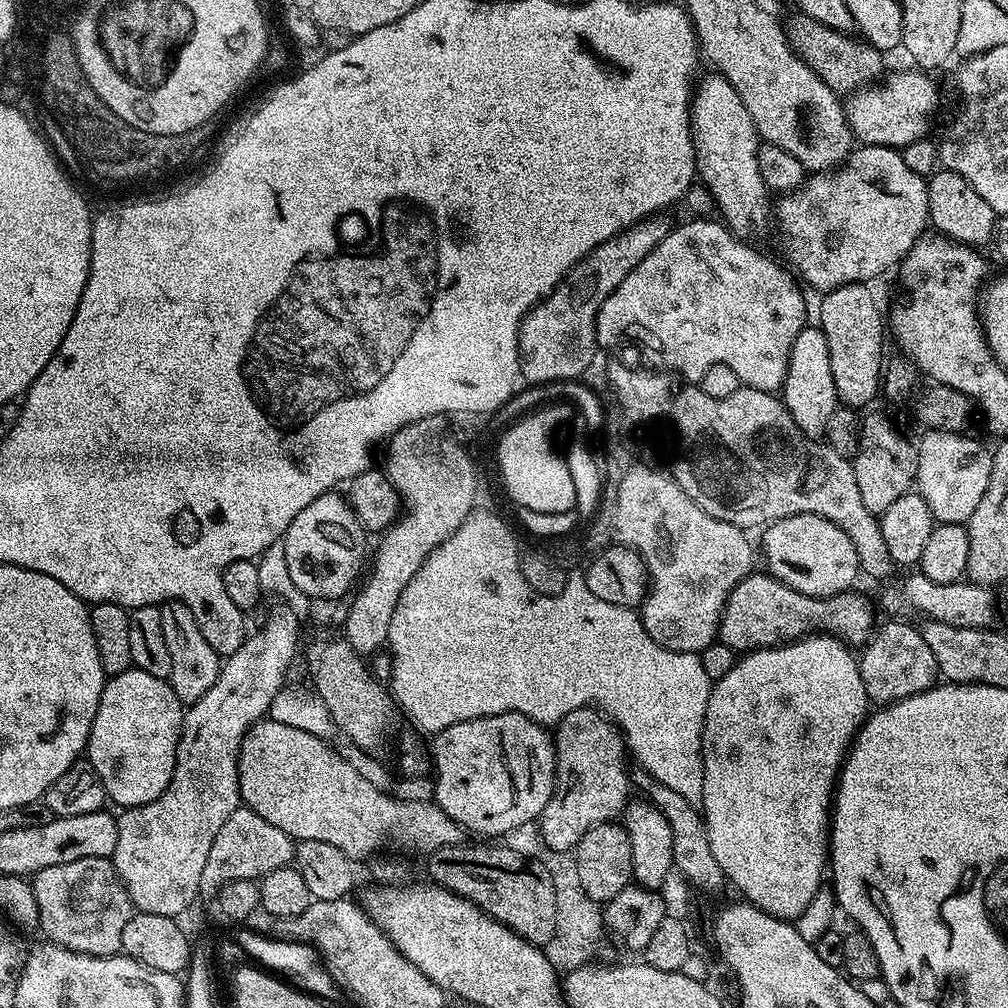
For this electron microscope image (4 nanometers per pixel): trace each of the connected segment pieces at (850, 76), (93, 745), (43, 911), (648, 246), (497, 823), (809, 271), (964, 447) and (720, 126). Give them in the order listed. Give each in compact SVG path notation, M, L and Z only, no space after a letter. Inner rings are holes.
M796 14L792 21L787 21L786 31L792 49L806 66L810 66L810 70L814 70L814 74L818 74L818 78L822 78L822 82L826 82L826 86L830 86L830 90L851 94L881 79L885 57L867 43L858 44L851 40L851 35L830 30L830 26L822 26L822 22L814 22L814 18L803 14Z
M135 666L127 668L122 674L111 677L105 683L102 690L102 698L98 702L98 714L94 714L94 722L92 729L88 735L88 747L86 749L86 759L88 763L94 766L94 770L98 774L98 778L104 787L105 797L109 801L112 800L116 804L120 804L121 809L137 808L143 804L154 802L166 790L166 786L170 786L170 778L174 774L174 766L176 765L176 747L180 741L180 732L184 728L184 713L186 711L185 705L181 704L180 699L174 694L171 683L162 678L154 678L154 674L146 674L142 669Z
M107 856L78 858L74 862L62 862L58 866L46 866L46 870L35 873L30 880L34 896L38 898L40 928L53 944L81 952L87 956L115 956L122 949L122 930L134 914L132 899L121 882L116 867Z
M657 214L639 220L629 228L599 244L594 251L573 266L566 282L535 304L520 324L520 375L529 385L553 381L575 381L592 364L598 353L596 319L602 302L666 238L674 227L668 214Z
M503 712L493 716L479 716L473 720L458 722L454 726L446 726L446 730L435 733L433 740L436 741L433 742L432 748L430 744L430 764L434 772L436 768L436 796L434 796L434 802L446 815L454 818L454 822L458 822L458 826L464 829L465 833L472 835L473 832L476 836L504 836L507 832L512 832L515 828L530 823L531 820L532 823L539 821L546 802L550 802L552 787L556 781L556 745L545 725L526 718L521 712Z
M865 144L857 147L839 170L833 171L831 174L809 175L802 190L797 190L791 194L781 195L777 200L780 201L778 201L777 204L775 201L774 204L774 210L776 206L776 220L780 223L781 234L784 235L784 248L788 251L788 258L793 264L791 264L791 267L795 269L799 279L803 281L803 283L805 280L810 287L817 288L817 293L820 294L829 292L830 290L838 290L838 286L846 286L847 284L868 284L869 282L872 282L872 279L874 279L875 276L882 275L887 268L893 267L892 269L895 269L897 265L903 261L904 255L906 255L906 253L922 239L930 224L928 219L927 179L918 174L914 174L914 170L910 170L910 166L906 166L903 155L901 155L897 149L890 148L886 145Z
M928 430L918 440L915 491L930 506L933 521L964 524L978 510L992 477L992 452L960 432Z
M711 74L699 81L698 91L690 105L692 141L696 143L696 171L716 203L719 215L729 232L741 238L752 238L766 224L766 208L770 206L768 187L762 182L758 168L758 150L762 143L756 133L750 110L742 106L738 90L725 76Z

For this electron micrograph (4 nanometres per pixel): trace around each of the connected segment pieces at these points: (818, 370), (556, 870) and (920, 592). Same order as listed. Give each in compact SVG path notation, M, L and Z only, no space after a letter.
M805 326L798 338L794 338L782 399L805 436L824 436L826 426L830 422L830 414L834 414L838 401L834 390L834 373L830 371L830 346L826 346L826 334L818 326Z
M560 854L553 855L548 865L548 873L551 876L551 882L554 884L555 901L557 903L556 932L552 936L550 943L544 946L548 961L562 972L569 972L580 968L582 965L591 961L591 956L594 952L592 946L595 944L599 932L603 931L603 907L582 889L582 884L579 881L578 872L573 859Z
M919 574L908 576L897 584L889 583L880 596L880 604L888 614L904 614L900 612L921 612L921 617L946 622L950 626L959 628L986 628L993 627L992 619L996 616L996 600L991 596L987 587L971 582L957 582L943 584L930 582L930 578Z

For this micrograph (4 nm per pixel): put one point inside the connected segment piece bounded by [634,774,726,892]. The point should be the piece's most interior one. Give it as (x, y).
(692, 857)

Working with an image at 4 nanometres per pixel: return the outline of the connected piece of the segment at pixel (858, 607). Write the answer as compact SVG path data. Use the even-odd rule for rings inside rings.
M756 570L742 578L742 582L738 582L728 595L724 612L720 615L718 640L738 654L747 654L758 648L791 644L793 640L803 640L815 632L834 636L849 646L863 646L868 643L873 631L872 604L866 597L859 596L856 590L823 598L807 596Z

